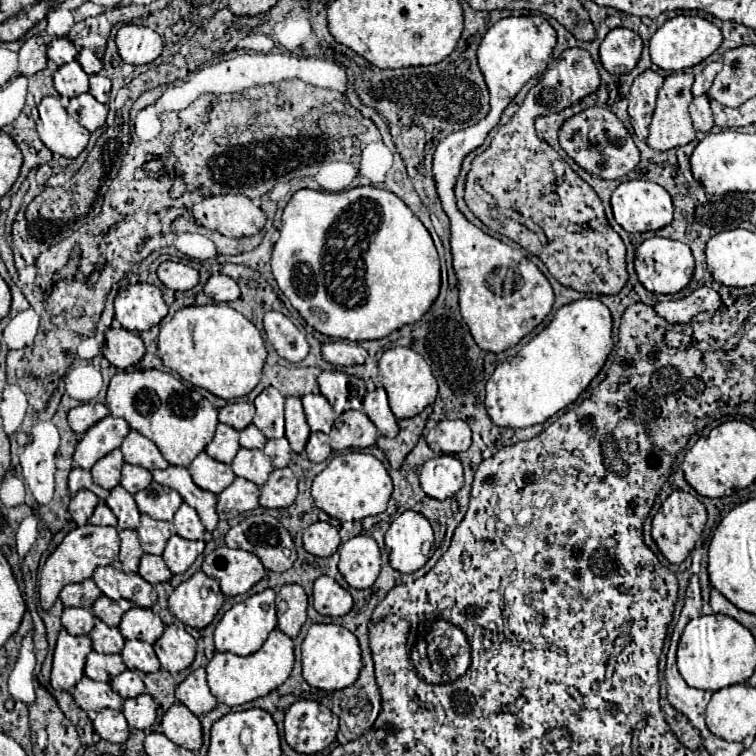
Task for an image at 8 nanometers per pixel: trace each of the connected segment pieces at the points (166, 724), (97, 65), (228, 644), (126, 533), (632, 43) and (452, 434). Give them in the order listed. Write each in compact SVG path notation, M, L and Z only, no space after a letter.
M180 702L172 704L162 716L162 732L168 740L172 740L182 748L196 752L202 746L200 720Z
M88 48L80 50L78 62L80 62L80 66L82 66L82 70L86 74L98 74L102 70L102 60L92 50L88 50Z
M268 588L264 592L258 592L250 598L246 598L246 602L234 604L228 612L224 612L222 620L218 622L218 626L214 630L216 650L218 652L232 652L232 654L238 654L238 656L254 654L278 624L274 600L276 600L276 592L272 588Z
M122 530L120 540L122 540L120 554L118 554L120 570L122 572L138 572L138 564L144 554L140 548L140 542L138 542L138 534L134 530Z
M614 28L600 44L600 60L610 74L630 72L642 54L642 40L634 30Z
M442 420L426 436L428 446L438 454L458 454L470 448L470 426L460 420Z

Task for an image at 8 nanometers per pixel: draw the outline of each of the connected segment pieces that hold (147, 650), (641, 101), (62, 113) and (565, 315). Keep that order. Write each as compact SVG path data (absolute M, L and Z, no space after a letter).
M126 640L126 646L122 650L122 660L128 670L156 672L160 668L160 662L154 654L154 648L142 640Z
M644 70L632 82L628 114L630 114L630 124L634 128L634 134L642 140L648 136L648 126L650 126L650 118L652 118L654 104L656 104L656 94L660 86L662 86L662 76L654 70Z
M44 98L38 106L38 134L40 140L64 158L76 158L88 144L90 132L80 126L60 104L58 98Z
M582 298L562 306L552 322L534 336L514 358L498 364L492 378L486 384L486 410L496 426L526 428L546 422L552 414L572 404L592 382L592 378L602 370L610 350L612 350L612 316L610 310L598 298Z

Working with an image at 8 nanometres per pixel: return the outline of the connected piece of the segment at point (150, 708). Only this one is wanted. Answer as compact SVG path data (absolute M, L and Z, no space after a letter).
M140 694L136 698L124 700L122 714L128 720L130 730L144 730L156 722L156 702L148 698L148 694Z

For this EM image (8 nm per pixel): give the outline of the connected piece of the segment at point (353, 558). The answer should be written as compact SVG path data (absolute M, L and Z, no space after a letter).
M354 536L340 548L338 570L352 588L370 588L380 574L380 548L370 536Z

